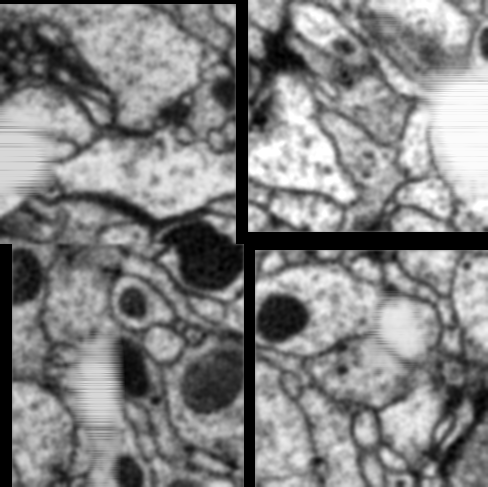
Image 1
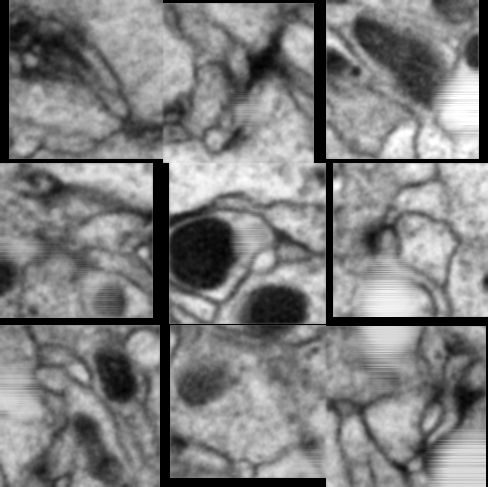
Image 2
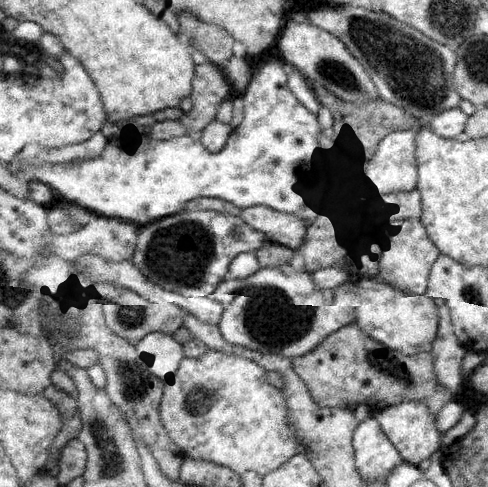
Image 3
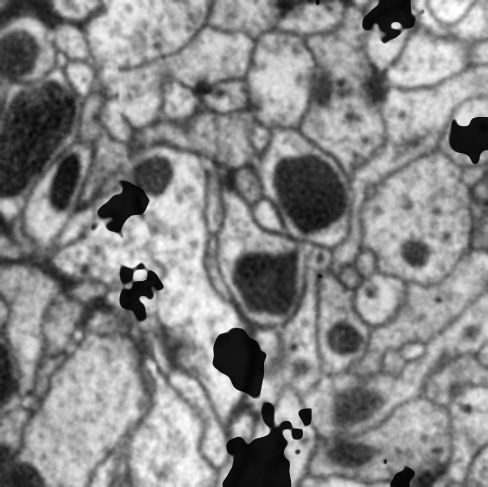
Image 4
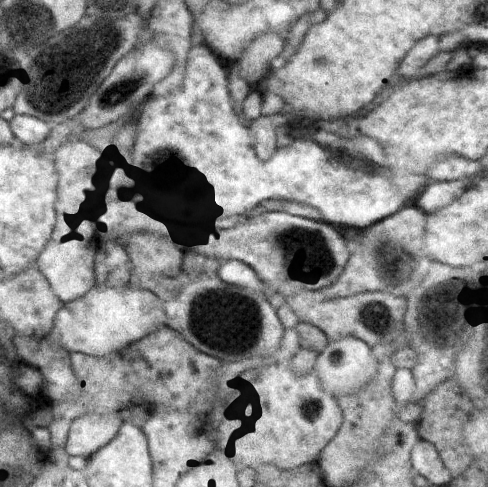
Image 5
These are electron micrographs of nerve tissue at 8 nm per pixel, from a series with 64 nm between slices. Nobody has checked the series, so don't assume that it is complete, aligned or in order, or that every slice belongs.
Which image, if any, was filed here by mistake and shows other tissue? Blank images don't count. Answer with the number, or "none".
none

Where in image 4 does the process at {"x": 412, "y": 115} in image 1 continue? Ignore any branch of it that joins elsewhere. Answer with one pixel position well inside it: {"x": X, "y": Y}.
{"x": 215, "y": 54}

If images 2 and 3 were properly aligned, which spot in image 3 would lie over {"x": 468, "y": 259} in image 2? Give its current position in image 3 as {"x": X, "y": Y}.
{"x": 449, "y": 266}

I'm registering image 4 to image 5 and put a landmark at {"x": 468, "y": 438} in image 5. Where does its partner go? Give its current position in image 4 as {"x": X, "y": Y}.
{"x": 486, "y": 400}

